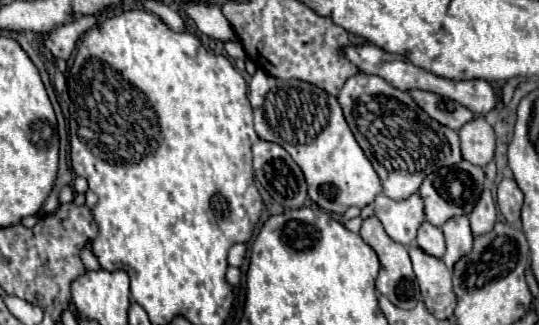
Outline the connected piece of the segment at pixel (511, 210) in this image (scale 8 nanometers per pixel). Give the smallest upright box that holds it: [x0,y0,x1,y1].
[498,176,522,224]

